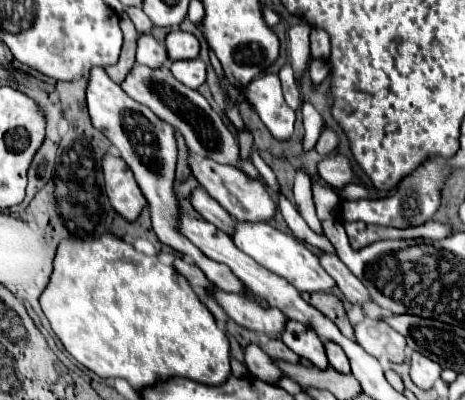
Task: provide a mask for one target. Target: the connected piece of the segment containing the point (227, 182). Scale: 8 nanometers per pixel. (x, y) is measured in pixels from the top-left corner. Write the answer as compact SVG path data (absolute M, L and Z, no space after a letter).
M189 157L189 165L191 171L195 175L195 179L199 181L199 185L229 213L233 215L237 221L247 221L247 223L259 223L259 221L271 221L275 217L277 211L277 201L275 197L269 193L269 189L263 183L251 183L251 179L247 179L247 175L243 175L241 171L235 171L235 167L227 167L227 165L217 165L211 163L211 159L201 159L199 163Z

